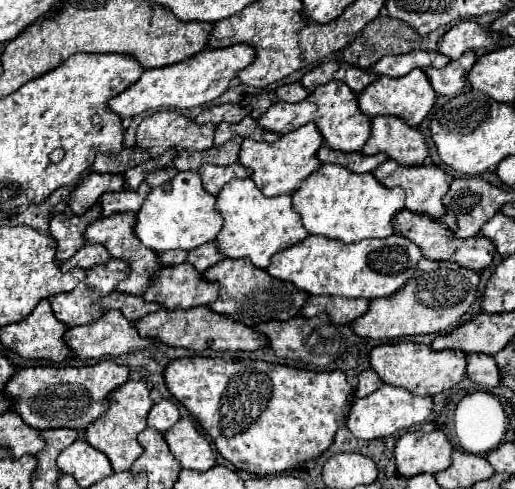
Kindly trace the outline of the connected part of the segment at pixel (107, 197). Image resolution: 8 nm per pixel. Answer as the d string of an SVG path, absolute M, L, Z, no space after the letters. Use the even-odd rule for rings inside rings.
M142 182L142 186L136 192L106 192L100 198L100 206L102 206L102 216L112 216L118 212L138 212L138 206L142 206L146 194L150 192L150 186L146 182Z

